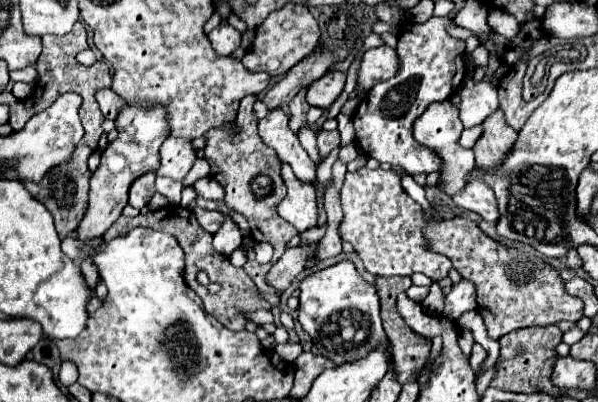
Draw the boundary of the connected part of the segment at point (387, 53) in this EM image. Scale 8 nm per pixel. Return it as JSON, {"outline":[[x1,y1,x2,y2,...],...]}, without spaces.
{"outline":[[377,47,377,49,367,49,365,55,361,57,359,65,359,77,357,77,357,97,373,89,373,85,391,79,393,73,399,69,399,57,393,47]]}

